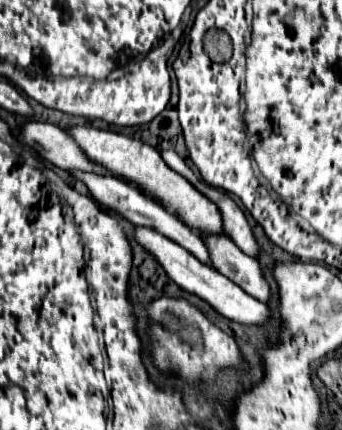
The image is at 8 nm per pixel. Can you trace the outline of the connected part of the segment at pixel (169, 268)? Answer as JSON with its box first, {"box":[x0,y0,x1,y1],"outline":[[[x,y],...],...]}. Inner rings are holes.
{"box":[136,227,270,325],"outline":[[[136,227],[136,239],[138,239],[138,243],[146,251],[150,251],[160,261],[160,265],[166,269],[166,273],[170,275],[170,279],[174,279],[184,291],[194,293],[200,299],[208,301],[224,317],[228,317],[232,321],[238,321],[242,325],[266,325],[268,323],[270,313],[268,313],[268,307],[264,303],[260,303],[254,297],[250,297],[248,293],[244,293],[240,287],[236,287],[232,281],[228,281],[228,277],[220,275],[210,265],[204,265],[204,263],[196,261],[196,257],[192,257],[180,245],[172,243],[168,237],[160,235],[160,233],[152,231],[152,229],[146,229],[146,227]]]}

